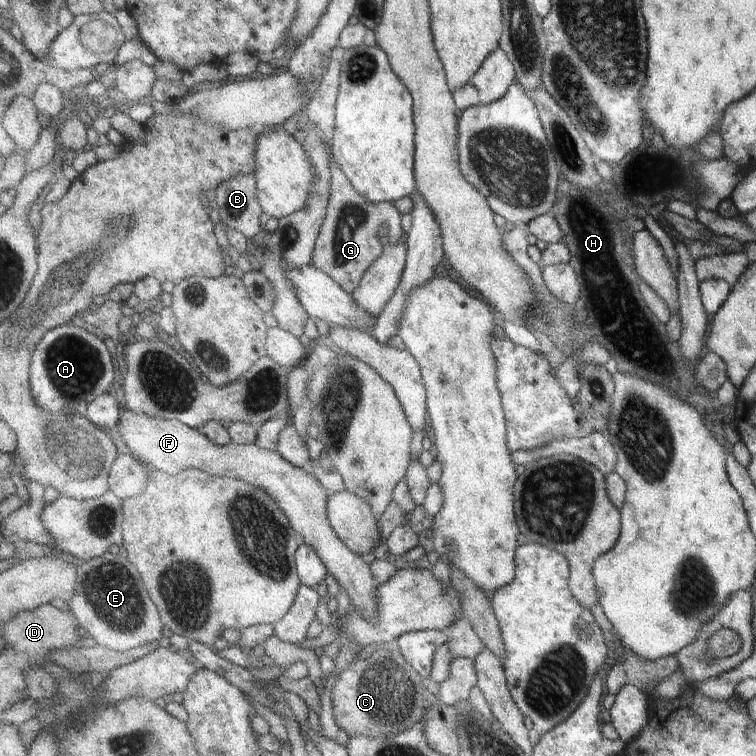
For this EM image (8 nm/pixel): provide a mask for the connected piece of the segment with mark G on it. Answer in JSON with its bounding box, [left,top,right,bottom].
[314,156,403,293]

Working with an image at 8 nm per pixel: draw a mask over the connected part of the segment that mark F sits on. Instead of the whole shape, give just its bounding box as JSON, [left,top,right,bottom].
[117,409,381,625]

